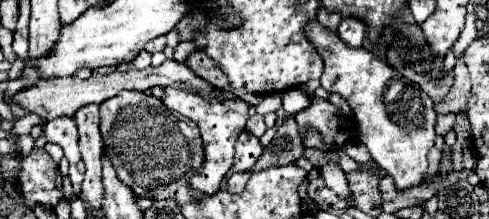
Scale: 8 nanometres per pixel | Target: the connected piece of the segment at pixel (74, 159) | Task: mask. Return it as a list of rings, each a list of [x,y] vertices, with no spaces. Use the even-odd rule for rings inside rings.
[[[61,116],[61,118],[49,120],[43,126],[43,134],[45,134],[47,142],[55,142],[63,148],[65,158],[69,160],[69,178],[73,180],[73,192],[79,196],[85,164],[79,154],[79,132],[77,132],[75,118]]]

